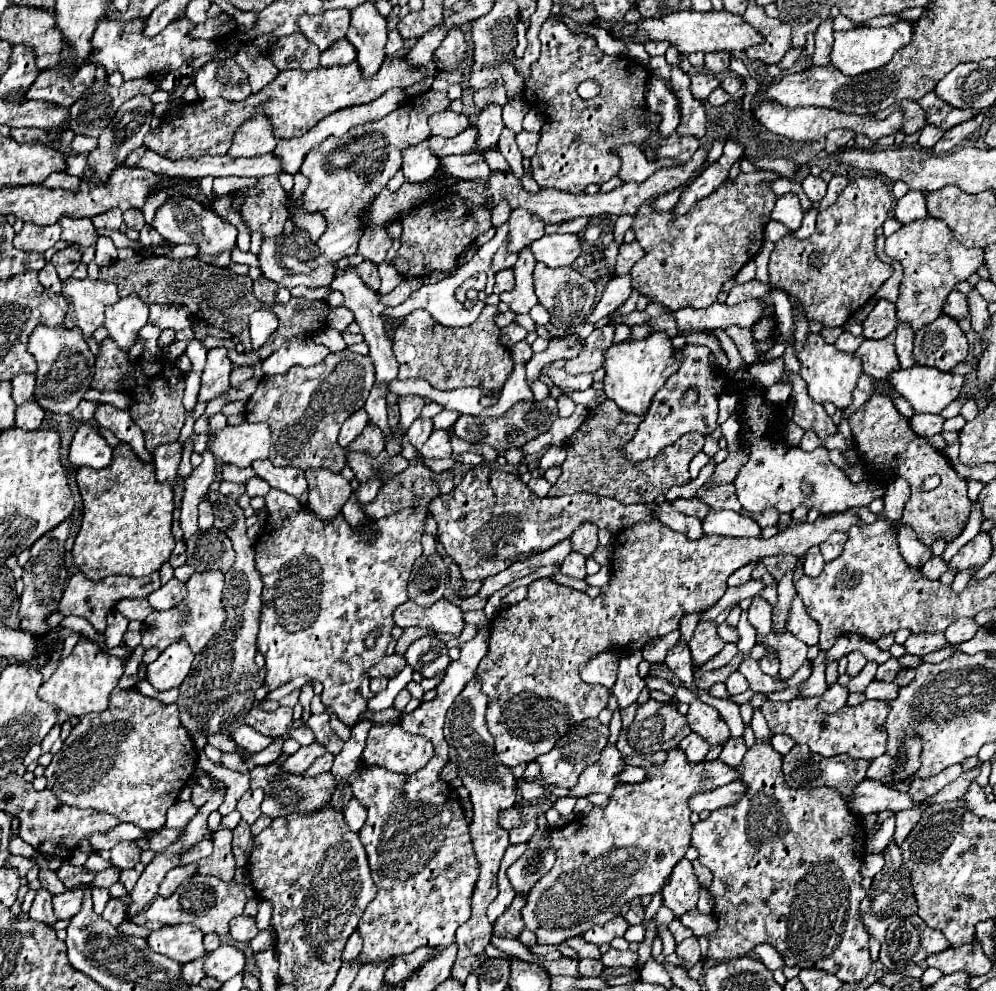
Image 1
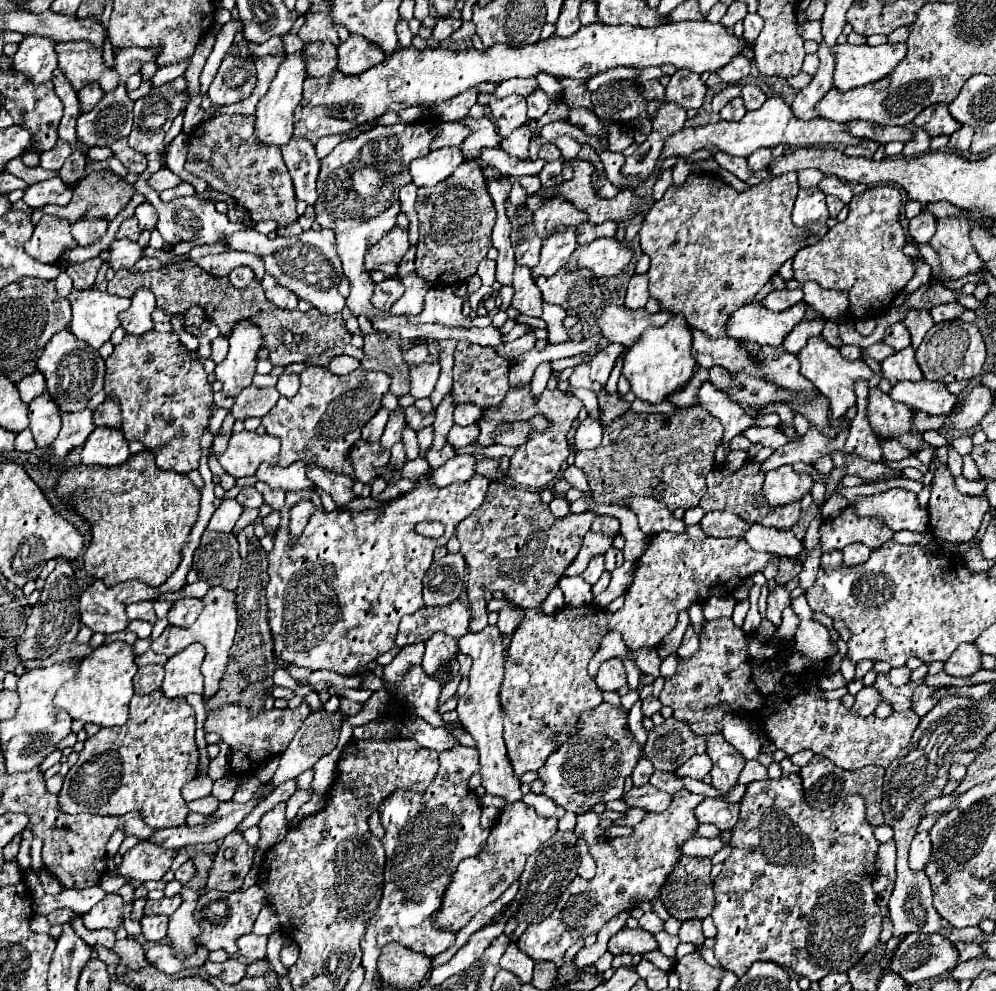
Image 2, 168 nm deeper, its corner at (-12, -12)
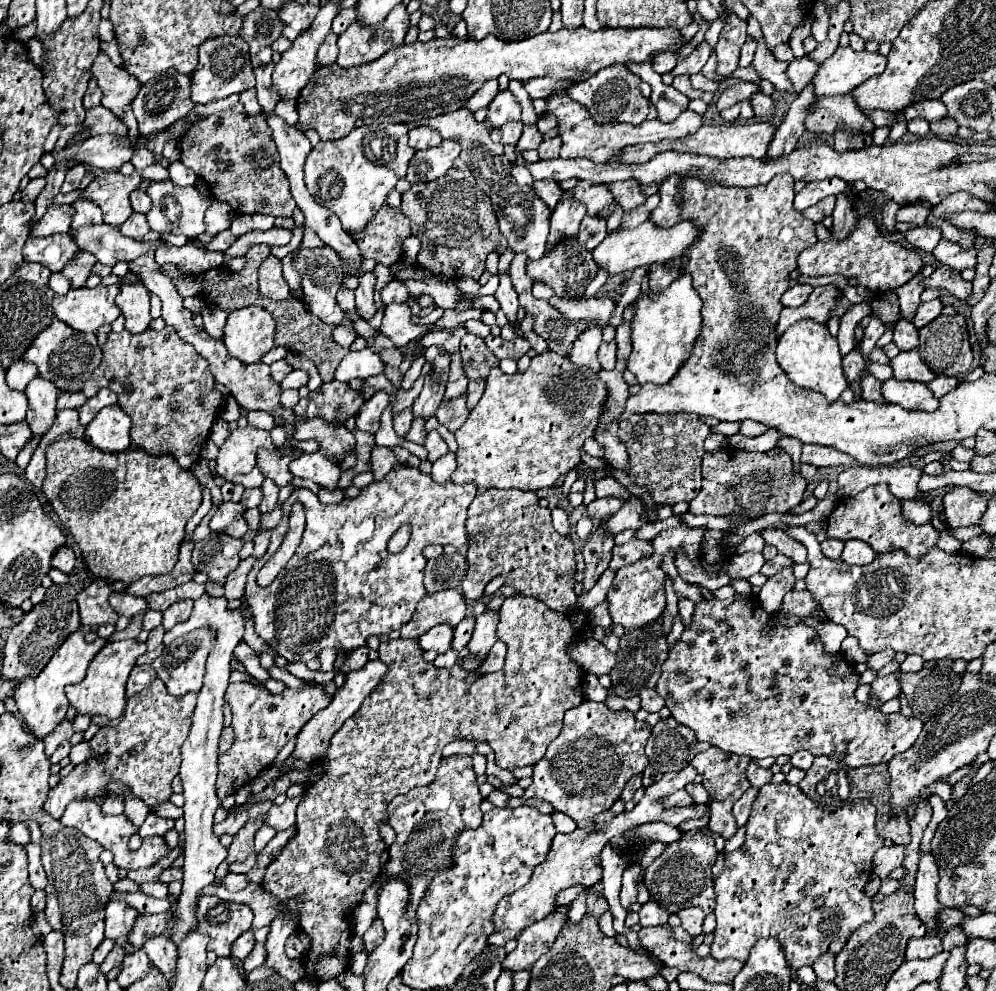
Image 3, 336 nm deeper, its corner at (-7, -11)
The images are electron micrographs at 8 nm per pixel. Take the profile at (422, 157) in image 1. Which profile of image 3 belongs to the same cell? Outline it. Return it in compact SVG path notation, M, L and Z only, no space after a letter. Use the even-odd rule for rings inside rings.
M442 141L438 147L416 151L408 163L406 179L410 183L434 181L446 175L458 153L460 153L460 145L454 141Z

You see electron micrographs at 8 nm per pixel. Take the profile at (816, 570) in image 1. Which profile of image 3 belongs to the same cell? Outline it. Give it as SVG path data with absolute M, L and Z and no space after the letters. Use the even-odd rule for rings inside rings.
M826 539L826 541L822 541L822 553L826 557L830 557L830 559L840 559L842 547L844 547L844 541L838 541L838 539Z

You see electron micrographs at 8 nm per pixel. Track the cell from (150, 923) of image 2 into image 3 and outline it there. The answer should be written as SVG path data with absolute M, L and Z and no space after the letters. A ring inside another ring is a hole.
M164 933L148 937L144 943L144 951L164 975L172 975L172 963L176 963L176 949L172 947L172 941Z

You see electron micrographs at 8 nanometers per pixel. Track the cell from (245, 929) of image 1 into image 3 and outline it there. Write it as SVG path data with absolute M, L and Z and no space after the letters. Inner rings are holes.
M246 931L244 935L240 935L232 947L232 957L236 959L246 959L254 949L254 933Z

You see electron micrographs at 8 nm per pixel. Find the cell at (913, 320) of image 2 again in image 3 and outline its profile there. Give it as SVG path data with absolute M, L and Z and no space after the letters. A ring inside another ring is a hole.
M918 273L914 279L910 279L906 285L902 285L902 287L898 287L894 293L898 295L898 299L900 299L900 311L902 311L902 315L904 315L904 319L908 319L908 321L914 321L914 317L916 317L916 309L920 307L920 293L924 291L924 287L920 285L920 281L922 281L922 273Z

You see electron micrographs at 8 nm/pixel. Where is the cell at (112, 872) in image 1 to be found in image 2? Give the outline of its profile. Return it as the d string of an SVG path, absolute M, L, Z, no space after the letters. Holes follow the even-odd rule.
M107 894L97 906L91 908L91 912L83 914L83 924L89 930L99 930L99 928L109 928L109 930L117 930L123 920L121 920L121 908L123 908L123 900L117 894Z

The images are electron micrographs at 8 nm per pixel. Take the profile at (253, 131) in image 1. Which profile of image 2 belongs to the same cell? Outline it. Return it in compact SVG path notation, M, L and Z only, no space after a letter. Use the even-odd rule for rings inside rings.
M301 52L287 54L283 64L277 70L275 80L271 82L269 92L259 100L257 104L257 122L255 122L255 136L263 144L273 144L273 146L285 146L289 138L293 136L293 114L297 104L301 102L301 90L303 90L303 80L307 76L305 70L305 58Z

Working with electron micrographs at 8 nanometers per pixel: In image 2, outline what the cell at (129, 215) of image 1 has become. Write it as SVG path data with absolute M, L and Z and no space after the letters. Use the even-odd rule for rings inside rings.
M143 202L143 204L137 206L135 218L139 220L139 226L141 226L143 230L155 230L155 224L157 224L157 212L155 212L155 208L153 208L149 202Z

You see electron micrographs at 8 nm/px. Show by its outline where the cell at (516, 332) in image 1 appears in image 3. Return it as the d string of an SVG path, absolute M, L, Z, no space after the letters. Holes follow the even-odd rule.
M486 337L484 343L488 345L488 349L498 357L498 359L514 359L518 361L524 353L528 353L530 343L526 337L516 337L512 341L504 341L502 337Z

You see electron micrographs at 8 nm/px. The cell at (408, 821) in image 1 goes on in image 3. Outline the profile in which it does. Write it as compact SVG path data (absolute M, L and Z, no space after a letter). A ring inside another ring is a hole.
M452 755L442 759L434 783L398 795L388 805L388 823L392 827L414 827L414 831L406 837L402 835L404 831L400 831L398 841L394 841L388 847L390 859L382 865L378 889L382 889L390 879L402 879L410 891L406 917L416 921L418 919L416 909L424 897L424 891L440 871L452 867L450 847L454 845L456 837L464 829L480 827L480 821L482 821L480 791L472 769L472 759L468 755Z

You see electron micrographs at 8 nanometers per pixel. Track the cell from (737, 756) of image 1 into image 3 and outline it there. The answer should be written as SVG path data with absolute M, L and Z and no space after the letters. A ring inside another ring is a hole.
M750 763L748 769L746 769L746 777L748 777L748 781L750 781L752 787L762 787L762 785L770 783L772 771L770 771L770 769L762 769L762 767Z

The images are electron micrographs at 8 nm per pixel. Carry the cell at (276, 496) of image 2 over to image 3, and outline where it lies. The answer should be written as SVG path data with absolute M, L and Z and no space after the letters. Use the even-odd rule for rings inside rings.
M266 479L260 489L262 489L262 493L264 493L264 499L262 499L262 503L258 505L258 509L260 509L260 513L270 513L270 511L276 509L276 505L278 505L278 487L276 487L270 479Z

